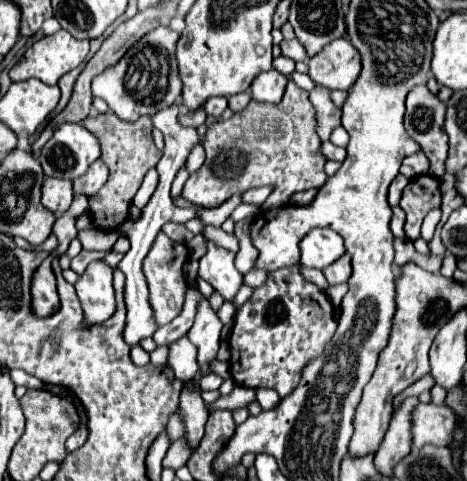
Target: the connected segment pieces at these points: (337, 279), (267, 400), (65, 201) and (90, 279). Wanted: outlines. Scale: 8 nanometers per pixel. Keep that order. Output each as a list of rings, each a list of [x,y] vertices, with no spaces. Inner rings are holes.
[[[343,254],[335,264],[329,264],[323,272],[325,272],[329,284],[347,282],[349,276],[351,276],[351,258],[349,258],[349,254]]]
[[[270,388],[257,389],[256,399],[263,410],[269,410],[269,408],[273,408],[275,404],[279,404],[279,396],[277,396],[277,392]]]
[[[51,180],[43,182],[43,206],[53,214],[63,214],[73,200],[73,182],[71,180]]]
[[[95,260],[75,284],[83,308],[83,326],[95,326],[111,318],[115,312],[113,268]]]

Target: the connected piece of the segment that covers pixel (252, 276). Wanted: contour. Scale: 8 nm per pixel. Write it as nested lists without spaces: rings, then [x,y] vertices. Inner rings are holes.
[[[253,268],[249,273],[243,276],[244,284],[251,286],[252,288],[257,288],[265,283],[267,279],[267,274],[264,270],[257,270]]]

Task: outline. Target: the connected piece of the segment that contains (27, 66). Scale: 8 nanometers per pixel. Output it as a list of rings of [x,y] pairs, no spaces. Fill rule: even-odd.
[[[59,30],[37,40],[9,74],[13,82],[39,78],[45,84],[57,84],[63,74],[77,68],[85,60],[87,52],[89,40],[77,40],[69,32]]]

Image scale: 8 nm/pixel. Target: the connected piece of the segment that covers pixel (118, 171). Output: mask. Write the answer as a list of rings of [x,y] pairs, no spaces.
[[[109,112],[101,116],[89,116],[83,122],[83,126],[99,138],[101,158],[111,170],[107,184],[95,196],[89,198],[89,216],[99,230],[113,232],[119,228],[119,224],[123,224],[129,218],[133,196],[139,190],[139,184],[143,182],[147,170],[157,166],[161,158],[161,150],[155,148],[151,138],[151,130],[153,130],[151,116],[141,116],[137,122],[123,122],[113,112]]]

